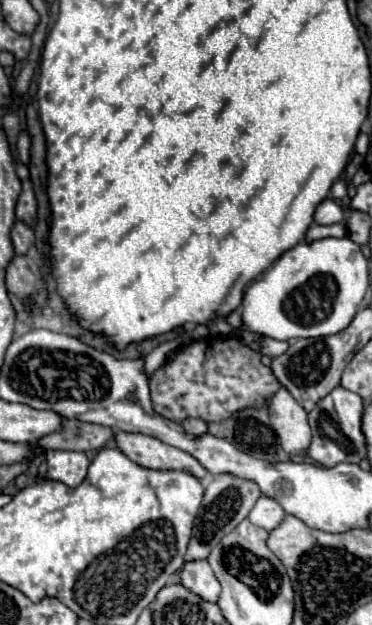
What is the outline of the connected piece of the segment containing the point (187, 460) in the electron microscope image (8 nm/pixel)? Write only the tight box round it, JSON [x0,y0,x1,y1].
[114,431,206,479]

